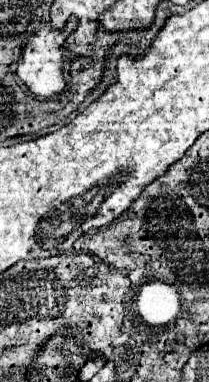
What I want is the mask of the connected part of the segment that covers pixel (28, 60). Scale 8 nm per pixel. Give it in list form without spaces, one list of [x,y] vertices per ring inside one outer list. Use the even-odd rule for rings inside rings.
[[[44,26],[22,48],[16,74],[34,96],[54,96],[64,88],[62,44],[66,38],[68,28],[56,34],[56,30]],[[50,36],[58,36],[58,40],[62,42],[48,42]]]

